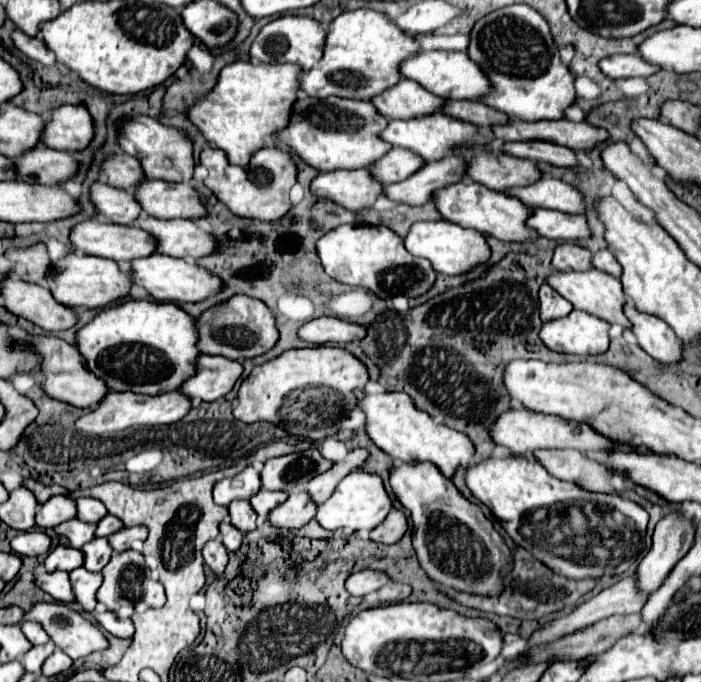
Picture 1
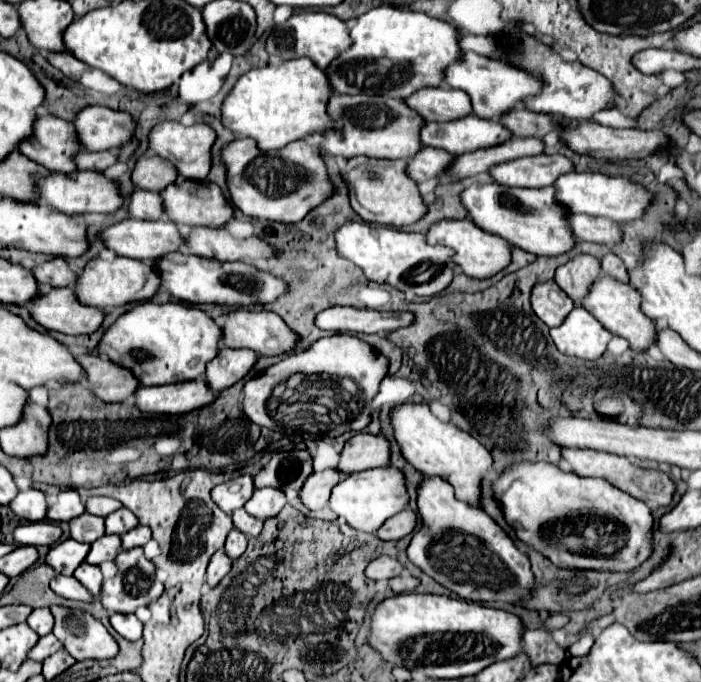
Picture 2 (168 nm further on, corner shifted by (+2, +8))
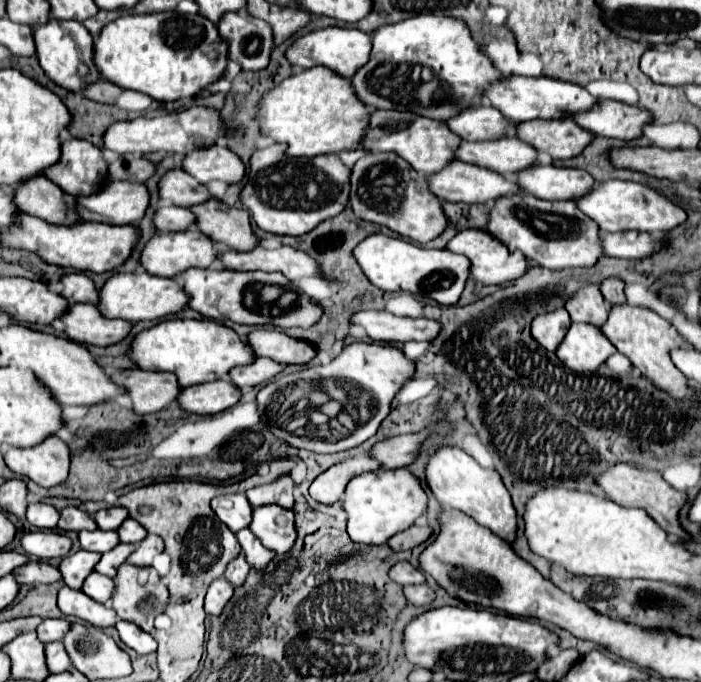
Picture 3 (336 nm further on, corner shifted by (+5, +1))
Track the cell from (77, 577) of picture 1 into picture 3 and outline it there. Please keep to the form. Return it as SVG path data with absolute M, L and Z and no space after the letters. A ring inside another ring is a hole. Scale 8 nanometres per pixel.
M93 572L93 574L85 580L85 586L83 586L83 592L85 592L89 598L101 602L101 604L105 604L105 602L111 600L113 590L115 590L115 582L113 582L111 578L99 574L99 572Z

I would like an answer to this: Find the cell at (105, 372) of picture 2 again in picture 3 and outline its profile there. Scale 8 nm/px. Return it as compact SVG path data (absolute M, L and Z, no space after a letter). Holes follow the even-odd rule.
M137 368L115 372L111 378L113 382L127 388L137 414L151 414L177 404L177 398L183 390L171 372L151 372Z

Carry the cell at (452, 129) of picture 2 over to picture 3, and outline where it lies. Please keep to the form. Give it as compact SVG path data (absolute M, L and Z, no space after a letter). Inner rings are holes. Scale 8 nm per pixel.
M501 138L493 142L463 140L455 156L461 162L491 168L505 176L513 176L537 164L537 150L519 138Z

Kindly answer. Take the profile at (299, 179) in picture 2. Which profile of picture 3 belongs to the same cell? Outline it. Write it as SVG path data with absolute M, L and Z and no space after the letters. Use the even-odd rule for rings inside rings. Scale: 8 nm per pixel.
M273 144L251 156L249 180L241 192L241 202L265 232L301 236L311 232L323 220L335 218L343 212L349 202L351 170L339 160L339 156L289 158L285 148L285 144Z

